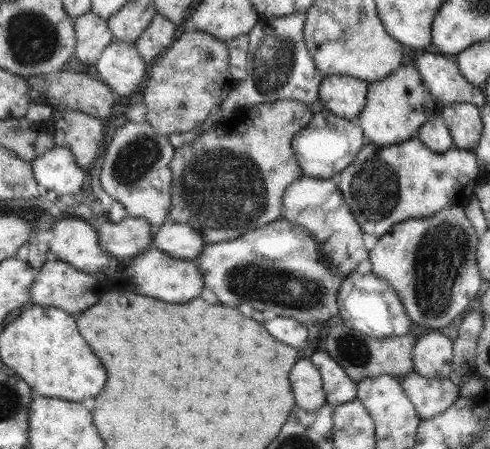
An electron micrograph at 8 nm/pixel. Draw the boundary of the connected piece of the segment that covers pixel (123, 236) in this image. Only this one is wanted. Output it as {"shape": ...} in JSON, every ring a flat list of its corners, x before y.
{"shape":[[126,216,120,222,106,221,98,227,98,240,110,257,127,261,152,247,153,229,142,218]]}

